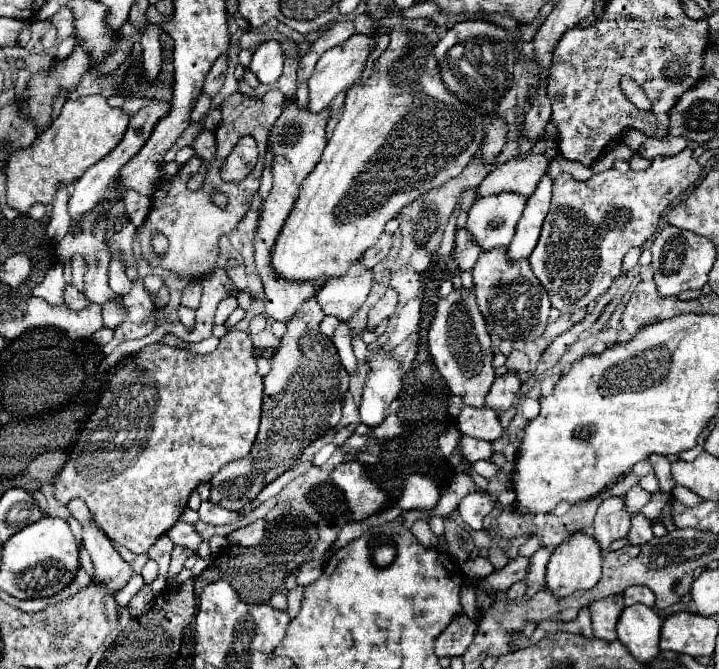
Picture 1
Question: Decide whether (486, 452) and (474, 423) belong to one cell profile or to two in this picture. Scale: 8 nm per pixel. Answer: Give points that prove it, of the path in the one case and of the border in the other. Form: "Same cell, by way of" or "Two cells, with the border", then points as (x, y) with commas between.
Two cells, with the border (461, 434), (469, 435), (471, 438), (483, 439), (484, 441), (491, 442)

